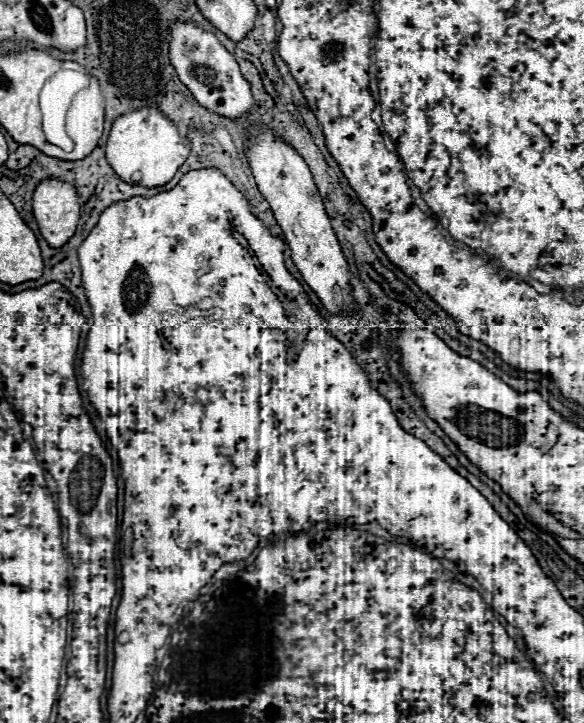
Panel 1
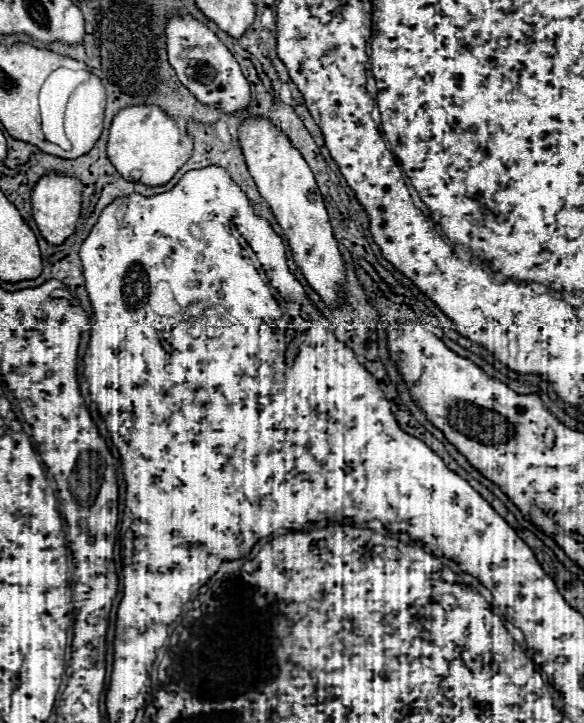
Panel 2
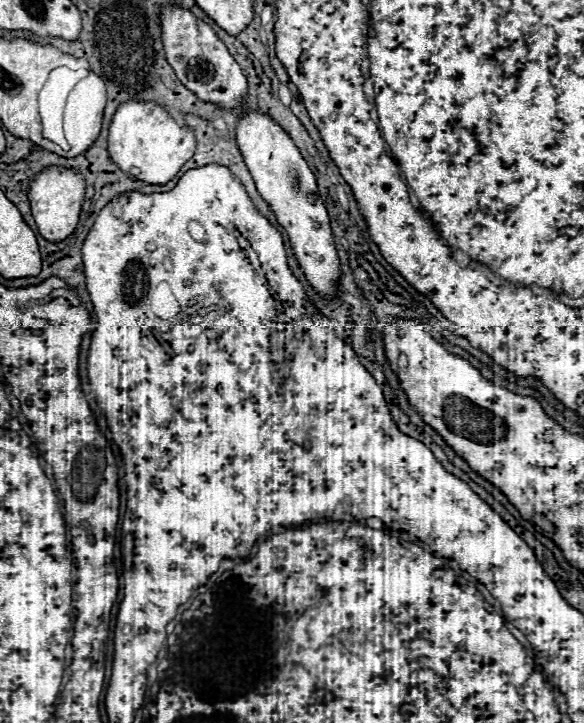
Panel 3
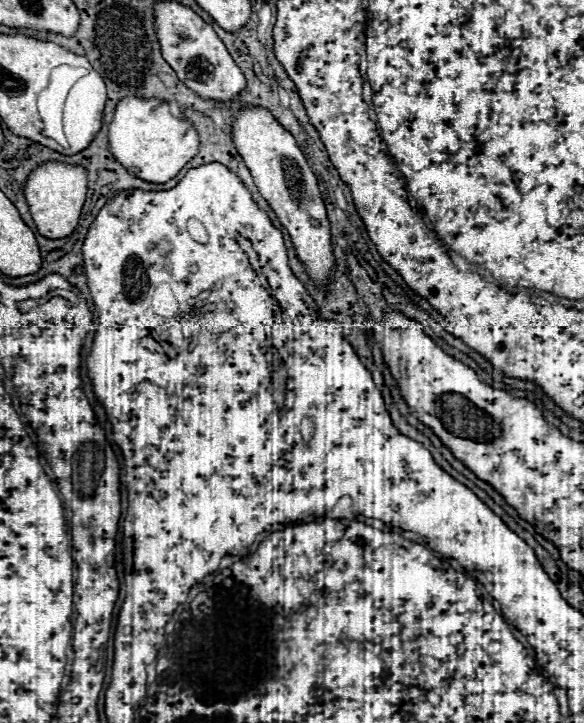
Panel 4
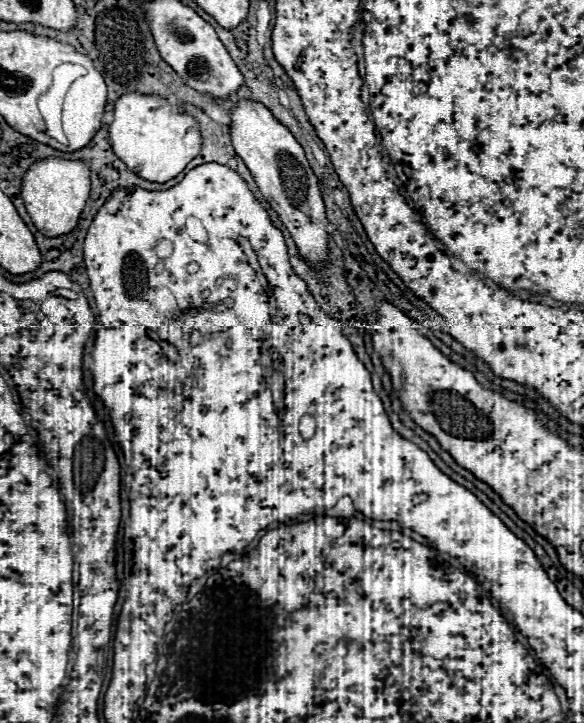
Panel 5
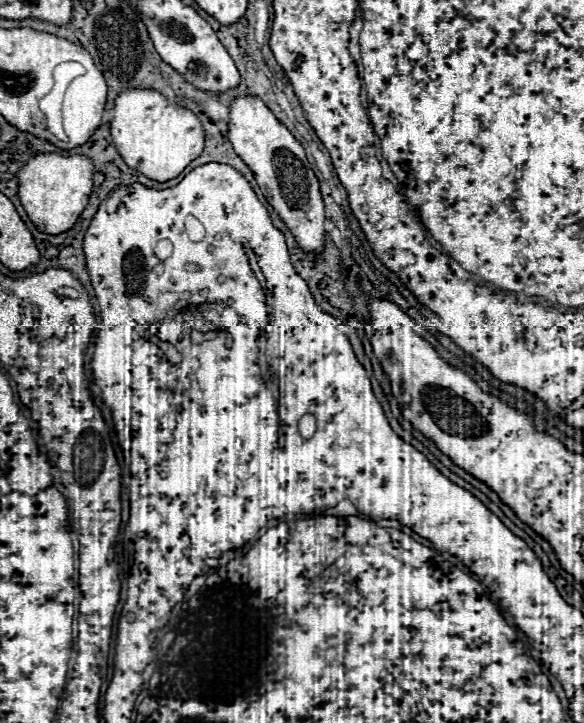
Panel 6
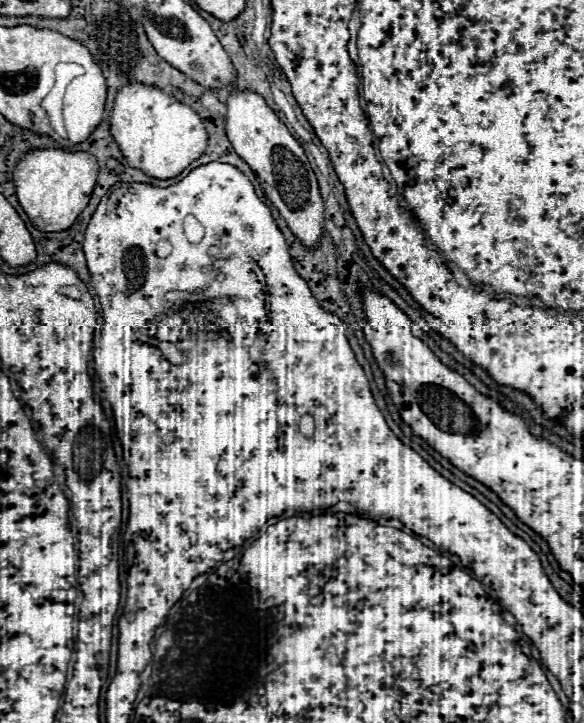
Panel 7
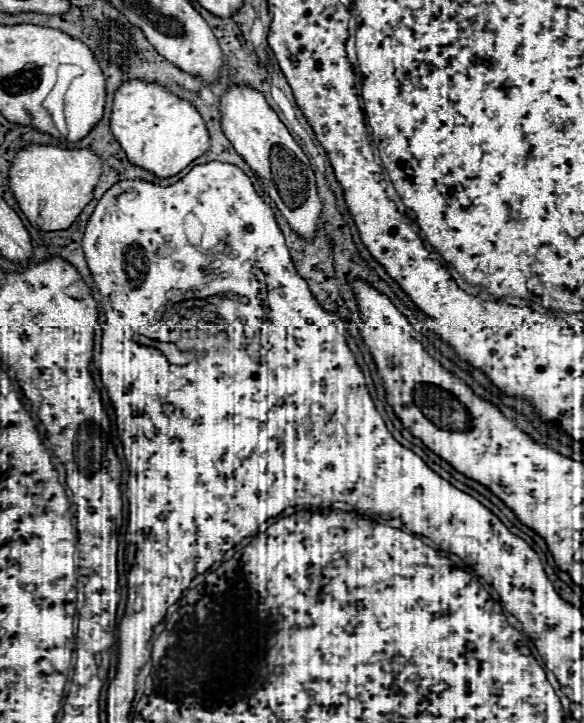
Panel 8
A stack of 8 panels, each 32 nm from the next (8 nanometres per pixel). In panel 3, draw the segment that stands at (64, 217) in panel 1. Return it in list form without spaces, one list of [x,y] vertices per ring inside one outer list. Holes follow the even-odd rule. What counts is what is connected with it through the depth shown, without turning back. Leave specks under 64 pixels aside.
[[[56,166],[46,168],[32,180],[28,198],[30,198],[30,206],[32,206],[32,216],[38,224],[40,234],[50,242],[62,242],[64,238],[68,238],[74,232],[74,228],[78,224],[80,208],[84,202],[84,178],[66,168],[56,168]]]

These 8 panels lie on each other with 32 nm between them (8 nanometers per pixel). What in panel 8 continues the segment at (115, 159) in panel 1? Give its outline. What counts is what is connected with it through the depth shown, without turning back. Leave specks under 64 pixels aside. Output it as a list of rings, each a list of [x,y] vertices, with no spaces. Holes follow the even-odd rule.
[[[128,80],[114,92],[110,130],[128,160],[158,178],[176,176],[210,146],[208,130],[196,108],[166,88],[144,80]]]

